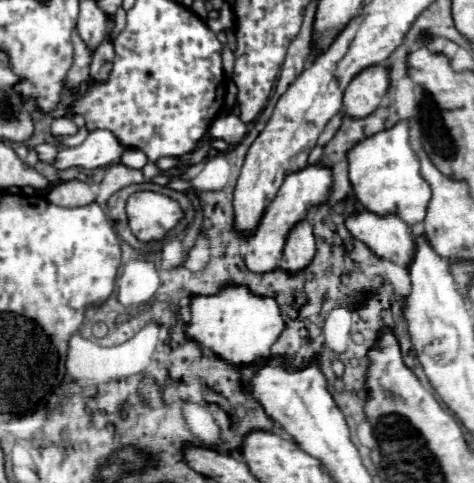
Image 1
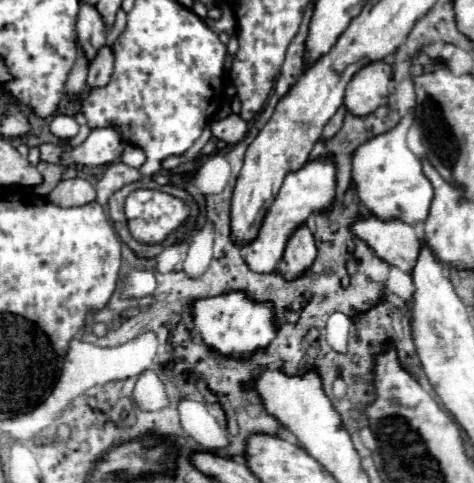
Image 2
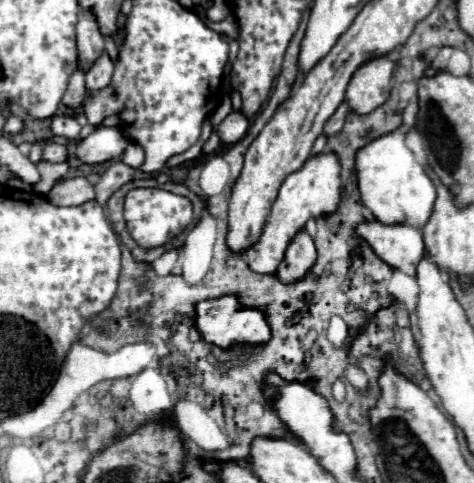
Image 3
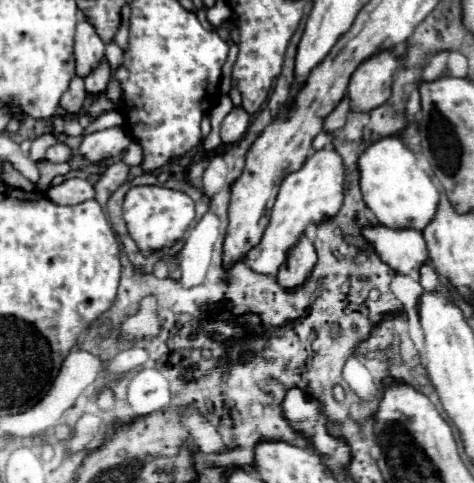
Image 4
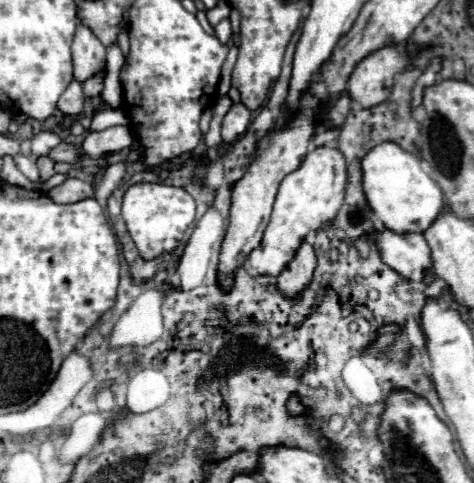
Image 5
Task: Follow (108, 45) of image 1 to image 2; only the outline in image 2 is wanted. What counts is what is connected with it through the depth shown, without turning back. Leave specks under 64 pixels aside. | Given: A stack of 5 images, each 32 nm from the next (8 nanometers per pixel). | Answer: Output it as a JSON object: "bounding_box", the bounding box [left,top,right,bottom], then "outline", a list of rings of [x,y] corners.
{"bounding_box":[86,46,114,88],"outline":[[[102,46],[100,52],[96,54],[96,58],[90,62],[90,72],[88,72],[88,80],[86,84],[90,88],[98,88],[98,86],[106,86],[110,80],[114,68],[114,54],[110,46]]]}

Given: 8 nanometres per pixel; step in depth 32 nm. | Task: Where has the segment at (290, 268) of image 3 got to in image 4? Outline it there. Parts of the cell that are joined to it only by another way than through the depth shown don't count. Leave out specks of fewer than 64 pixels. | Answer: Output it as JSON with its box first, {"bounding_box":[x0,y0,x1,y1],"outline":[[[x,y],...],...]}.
{"bounding_box":[276,234,316,288],"outline":[[[302,234],[298,238],[298,242],[290,248],[286,264],[280,268],[276,280],[284,286],[284,288],[294,288],[298,284],[302,284],[308,274],[312,272],[316,264],[316,250],[314,244],[308,240],[306,234]]]}

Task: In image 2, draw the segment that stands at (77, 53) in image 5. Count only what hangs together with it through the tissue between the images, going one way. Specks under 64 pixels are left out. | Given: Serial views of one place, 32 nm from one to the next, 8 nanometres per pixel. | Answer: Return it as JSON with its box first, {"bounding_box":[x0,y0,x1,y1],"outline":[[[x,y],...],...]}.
{"bounding_box":[76,4,106,58],"outline":[[[80,4],[80,14],[78,14],[78,24],[76,24],[76,34],[78,40],[86,52],[86,58],[94,58],[100,46],[106,44],[106,24],[92,4]]]}

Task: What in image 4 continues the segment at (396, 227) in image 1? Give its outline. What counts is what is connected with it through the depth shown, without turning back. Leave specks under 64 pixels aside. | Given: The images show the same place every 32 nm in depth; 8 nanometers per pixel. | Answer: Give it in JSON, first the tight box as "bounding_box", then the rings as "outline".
{"bounding_box":[364,224,428,280],"outline":[[[378,224],[364,228],[364,238],[392,270],[418,280],[418,268],[428,262],[422,232],[414,228],[388,228]]]}

